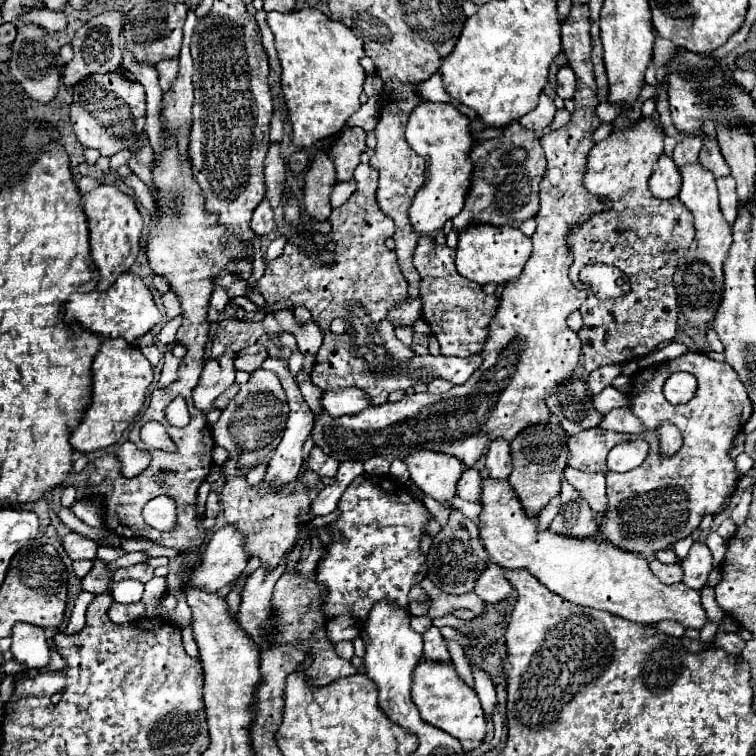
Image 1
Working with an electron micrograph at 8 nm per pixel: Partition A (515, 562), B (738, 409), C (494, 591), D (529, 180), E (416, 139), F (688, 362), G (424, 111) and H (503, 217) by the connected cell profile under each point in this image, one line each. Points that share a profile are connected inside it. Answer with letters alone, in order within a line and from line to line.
A
B F
C
D H
E G

